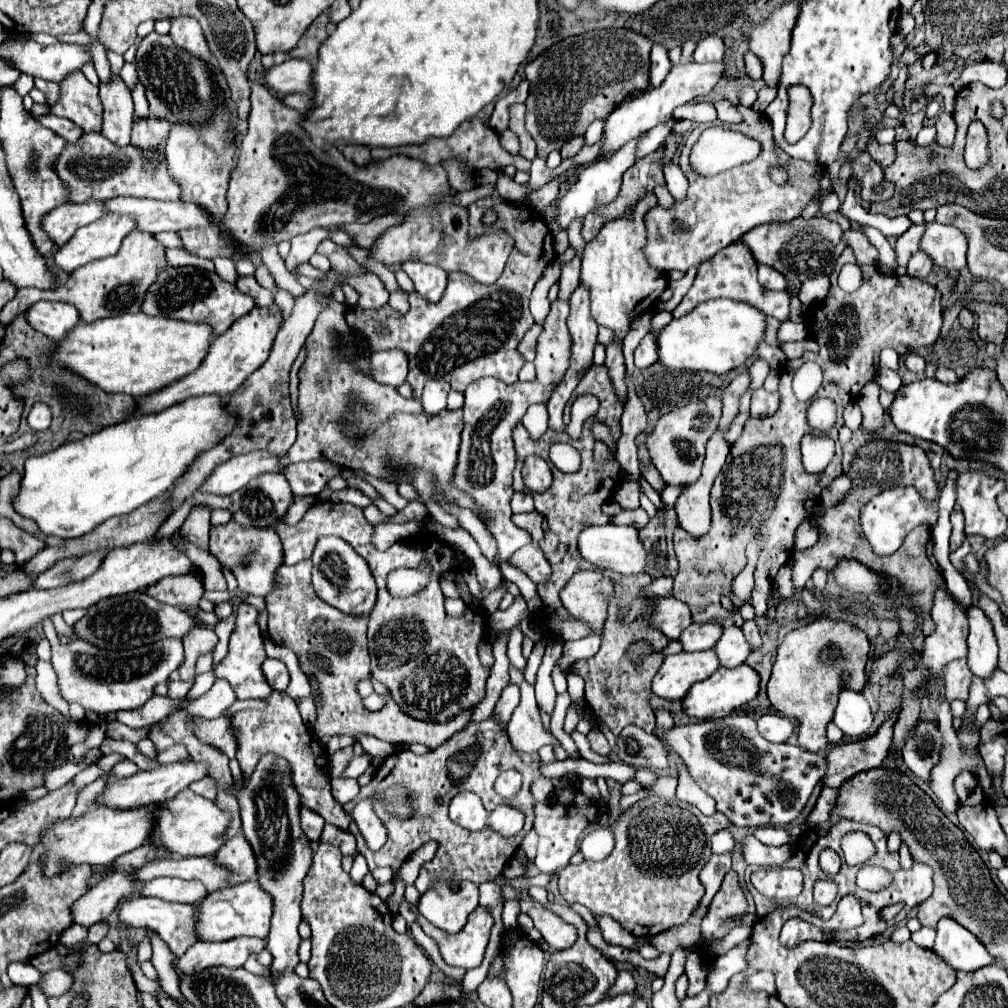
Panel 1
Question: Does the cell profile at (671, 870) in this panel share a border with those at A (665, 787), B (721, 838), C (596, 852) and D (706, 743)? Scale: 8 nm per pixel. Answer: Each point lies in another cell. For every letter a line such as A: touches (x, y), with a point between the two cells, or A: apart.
A: touches (662, 796)
B: touches (712, 836)
C: touches (611, 849)
D: touches (725, 816)

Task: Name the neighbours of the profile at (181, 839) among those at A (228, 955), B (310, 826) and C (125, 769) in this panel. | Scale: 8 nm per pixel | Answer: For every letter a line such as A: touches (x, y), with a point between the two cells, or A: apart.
A: apart
B: apart
C: apart

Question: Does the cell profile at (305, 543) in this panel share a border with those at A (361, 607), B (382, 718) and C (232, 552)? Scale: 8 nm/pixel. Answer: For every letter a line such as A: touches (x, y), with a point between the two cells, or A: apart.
A: touches (319, 539)
B: touches (297, 563)
C: touches (281, 544)

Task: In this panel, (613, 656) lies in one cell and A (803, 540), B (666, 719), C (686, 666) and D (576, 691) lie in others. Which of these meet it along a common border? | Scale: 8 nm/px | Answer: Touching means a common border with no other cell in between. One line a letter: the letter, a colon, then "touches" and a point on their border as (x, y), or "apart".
A: apart
B: touches (655, 716)
C: touches (653, 690)
D: touches (584, 683)

